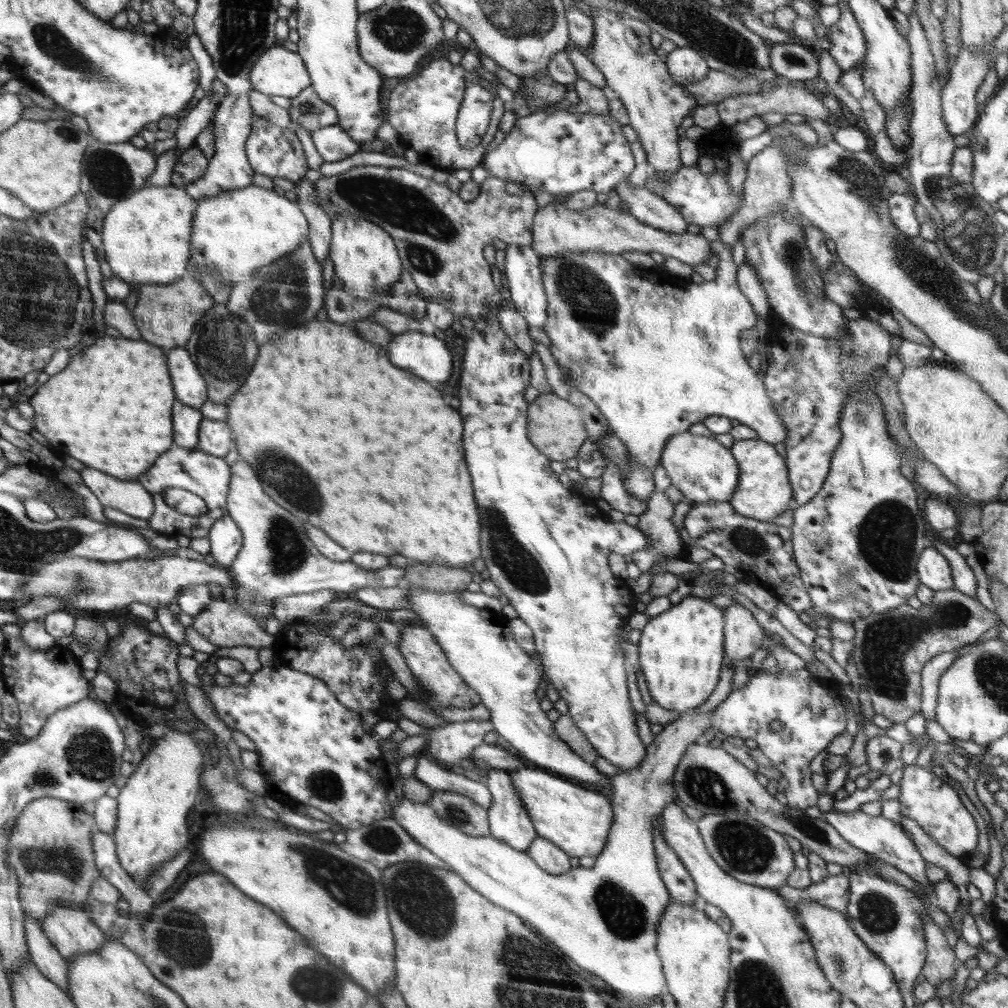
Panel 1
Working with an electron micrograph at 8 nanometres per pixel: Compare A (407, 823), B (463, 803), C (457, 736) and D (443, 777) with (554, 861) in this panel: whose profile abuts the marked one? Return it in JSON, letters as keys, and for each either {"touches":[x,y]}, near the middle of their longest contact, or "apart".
{"A":{"touches":[544,869]},"B":"apart","C":"apart","D":"apart"}

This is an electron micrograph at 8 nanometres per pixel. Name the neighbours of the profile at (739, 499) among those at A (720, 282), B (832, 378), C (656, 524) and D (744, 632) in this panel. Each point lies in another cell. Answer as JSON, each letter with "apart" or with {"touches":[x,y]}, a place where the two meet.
{"A":{"touches":[765,441]},"B":{"touches":[789,483]},"C":"apart","D":"apart"}

